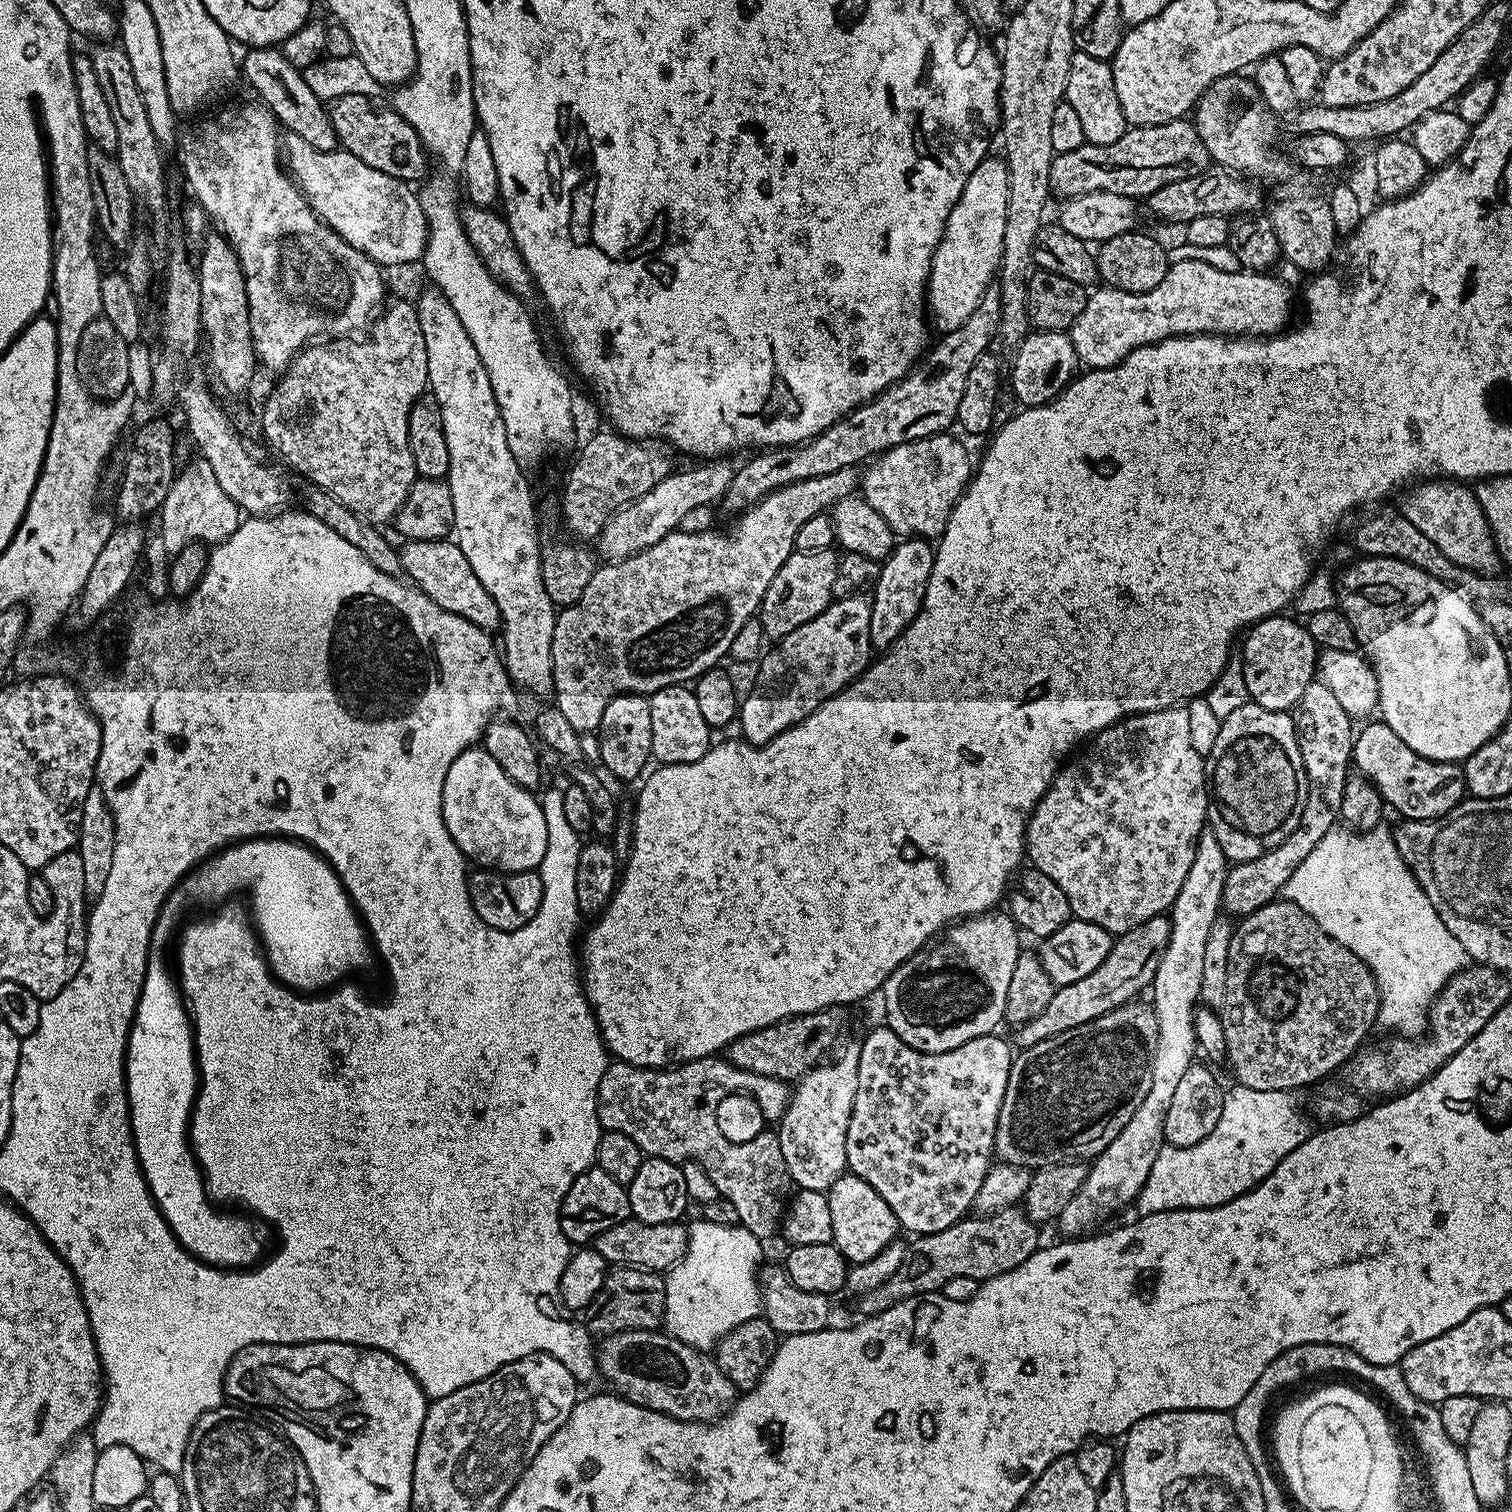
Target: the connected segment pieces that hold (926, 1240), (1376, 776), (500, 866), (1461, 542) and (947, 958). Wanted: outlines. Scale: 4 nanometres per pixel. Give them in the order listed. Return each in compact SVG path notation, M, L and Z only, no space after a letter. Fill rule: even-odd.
M1019 1207L1003 1208L991 1214L976 1214L965 1218L946 1230L938 1230L934 1234L916 1236L908 1244L906 1254L902 1258L902 1266L894 1270L891 1278L886 1278L882 1286L857 1295L856 1308L861 1317L877 1316L890 1306L898 1306L906 1298L924 1296L928 1292L940 1292L950 1278L974 1278L978 1281L989 1280L998 1274L1006 1274L1030 1254L1034 1254L1041 1243L1037 1225L1028 1219L1028 1215Z
M1382 722L1368 724L1357 731L1352 745L1351 763L1355 771L1378 790L1389 809L1401 812L1404 820L1436 820L1465 799L1464 774L1459 763L1447 764L1422 758Z
M473 746L454 762L450 762L450 770L446 770L446 778L442 786L442 818L446 822L446 830L450 830L450 838L458 846L458 850L469 861L472 860L484 870L498 872L530 872L539 869L542 854L546 854L546 814L544 805L535 800L533 793L527 788L518 786L514 778L490 758L483 746Z
M1440 478L1416 487L1404 500L1404 517L1414 522L1414 526L1418 526L1418 530L1422 530L1422 534L1426 534L1426 538L1430 538L1430 542L1434 542L1434 546L1438 546L1438 550L1458 566L1481 574L1491 573L1491 568L1498 564L1498 549L1477 493L1473 489L1471 492L1468 489L1471 487L1463 483L1445 482Z
M1000 911L982 912L953 923L939 939L919 948L886 978L882 989L885 1021L906 1046L945 1052L999 1029L1014 962L1022 951L1022 933L1016 921L1007 911Z

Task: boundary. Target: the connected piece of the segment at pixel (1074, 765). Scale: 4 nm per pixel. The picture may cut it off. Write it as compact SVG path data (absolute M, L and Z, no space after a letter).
M1177 706L1153 712L1140 712L1097 732L1057 772L1052 785L1028 817L1028 828L1024 832L1026 856L1031 867L1046 874L1050 882L1058 882L1062 894L1066 894L1066 902L1070 902L1070 910L1075 919L1094 922L1108 932L1121 934L1134 930L1147 919L1163 916L1171 909L1172 903L1178 898L1178 890L1182 890L1182 882L1186 882L1186 874L1190 874L1190 866L1196 853L1196 842L1200 838L1200 831L1206 826L1209 803L1210 780L1206 775L1206 760L1198 754L1198 750L1194 750L1194 742L1190 742L1190 714L1187 707Z

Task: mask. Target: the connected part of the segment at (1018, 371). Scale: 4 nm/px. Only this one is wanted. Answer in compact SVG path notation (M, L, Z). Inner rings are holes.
M1029 331L1015 345L1016 357L1012 360L1012 392L1024 408L1037 408L1048 404L1058 393L1072 383L1078 372L1076 351L1068 332Z

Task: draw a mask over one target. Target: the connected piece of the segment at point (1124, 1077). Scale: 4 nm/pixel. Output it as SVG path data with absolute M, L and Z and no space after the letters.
M1129 1002L1120 1008L1112 1009L1109 1013L1102 1014L1101 1017L1083 1023L1082 1026L1072 1027L1070 1030L1062 1031L1048 1039L1043 1039L1042 1042L1023 1049L1013 1057L1010 1076L1006 1084L1006 1095L1002 1100L1002 1109L999 1110L999 1122L995 1130L993 1153L999 1161L1020 1168L1035 1170L1073 1160L1090 1160L1097 1153L1106 1150L1106 1146L1110 1146L1110 1142L1114 1142L1114 1138L1118 1138L1122 1126L1126 1126L1126 1122L1130 1122L1130 1117L1134 1114L1134 1110L1138 1110L1140 1103L1146 1099L1146 1094L1150 1094L1150 1074L1152 1073L1152 1063L1154 1062L1156 1043L1158 1042L1158 1018L1155 1010L1152 1009L1151 1003L1138 1003Z

